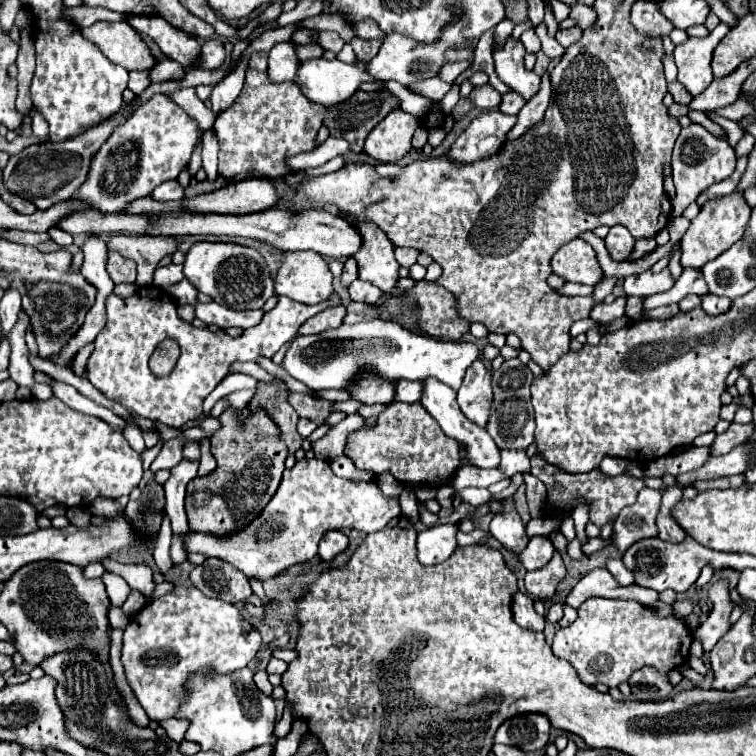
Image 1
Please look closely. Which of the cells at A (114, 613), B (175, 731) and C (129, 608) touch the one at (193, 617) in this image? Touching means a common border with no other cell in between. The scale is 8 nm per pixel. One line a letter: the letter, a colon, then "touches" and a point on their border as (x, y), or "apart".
A: touches (128, 623)
B: touches (167, 719)
C: touches (139, 609)

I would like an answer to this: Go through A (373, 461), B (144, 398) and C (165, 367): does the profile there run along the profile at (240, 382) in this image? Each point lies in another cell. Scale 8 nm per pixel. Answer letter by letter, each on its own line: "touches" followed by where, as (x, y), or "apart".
A: apart
B: touches (212, 391)
C: apart

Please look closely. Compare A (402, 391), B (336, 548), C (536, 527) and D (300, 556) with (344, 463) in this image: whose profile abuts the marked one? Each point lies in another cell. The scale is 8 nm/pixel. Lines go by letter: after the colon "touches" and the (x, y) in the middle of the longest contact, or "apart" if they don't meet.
A: apart
B: apart
C: apart
D: touches (345, 477)

